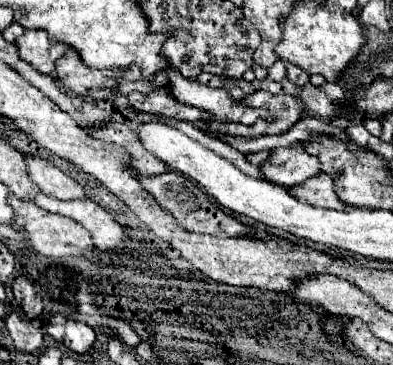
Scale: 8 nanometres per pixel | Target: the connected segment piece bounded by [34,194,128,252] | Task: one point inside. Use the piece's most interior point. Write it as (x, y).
(108, 235)

